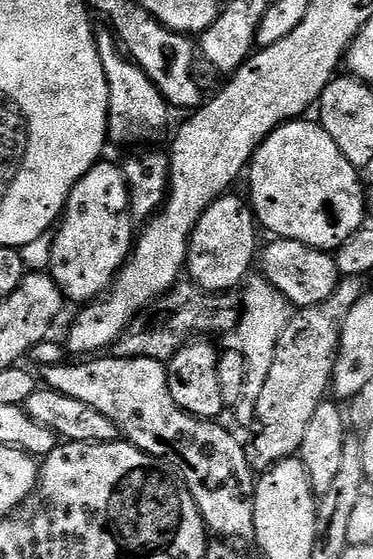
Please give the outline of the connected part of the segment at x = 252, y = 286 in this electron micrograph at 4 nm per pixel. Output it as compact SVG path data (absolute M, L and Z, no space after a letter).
M252 277L243 284L238 350L246 357L248 376L246 377L246 393L242 393L242 401L234 409L234 415L240 423L246 423L246 425L252 423L258 393L262 393L262 385L266 385L266 373L270 373L270 365L274 361L274 349L278 345L278 337L282 337L282 329L290 325L293 314L292 302L278 289L274 289L274 285L267 279Z

